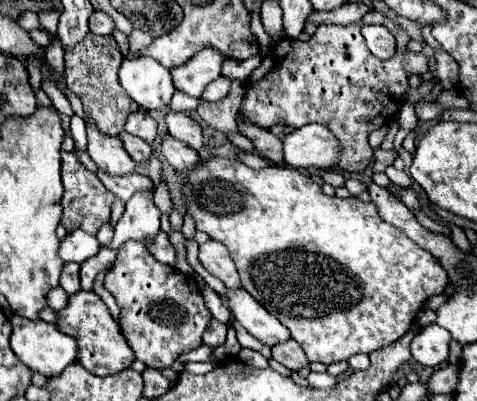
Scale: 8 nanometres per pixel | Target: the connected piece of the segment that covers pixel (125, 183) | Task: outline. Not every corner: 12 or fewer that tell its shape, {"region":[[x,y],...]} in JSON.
{"region":[[96,171],[98,179],[118,199],[128,201],[136,191],[154,189],[154,183],[138,173],[110,177]]}

